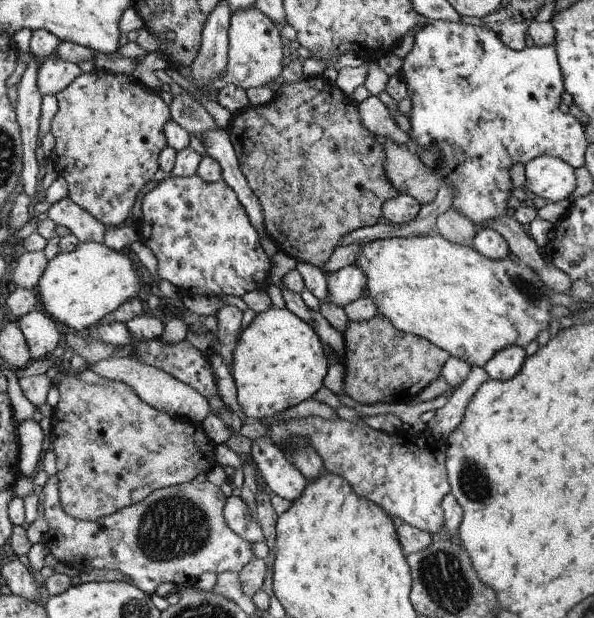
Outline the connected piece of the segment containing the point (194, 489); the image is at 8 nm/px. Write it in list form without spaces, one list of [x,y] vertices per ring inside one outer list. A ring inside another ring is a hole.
[[[56,475],[47,478],[42,487],[43,519],[47,523],[47,531],[42,535],[41,542],[48,552],[57,559],[57,562],[69,563],[74,568],[86,569],[85,565],[97,568],[113,569],[123,573],[131,579],[131,583],[143,591],[145,595],[152,596],[155,587],[161,583],[173,583],[179,588],[191,588],[197,583],[197,577],[203,571],[223,573],[223,571],[238,571],[253,558],[253,551],[249,542],[243,541],[239,535],[233,533],[225,523],[222,507],[226,497],[219,488],[207,480],[191,480],[179,485],[156,489],[137,503],[121,507],[111,515],[100,517],[95,521],[79,520],[66,515],[59,505],[59,485]]]

